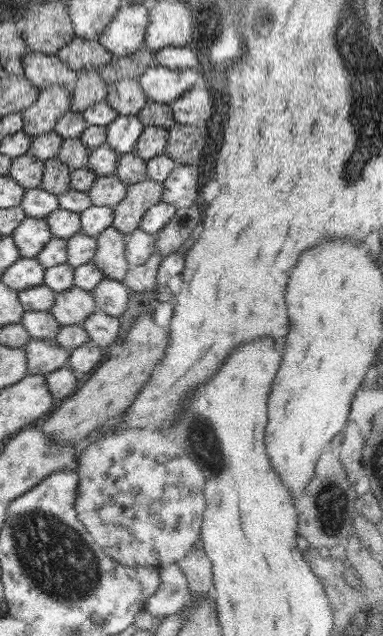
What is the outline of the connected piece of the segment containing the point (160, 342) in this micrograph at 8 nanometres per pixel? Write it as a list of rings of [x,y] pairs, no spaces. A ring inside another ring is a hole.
[[[141,314],[135,324],[131,326],[126,340],[123,340],[123,352],[117,356],[111,356],[101,366],[92,372],[92,376],[79,390],[76,390],[72,395],[59,401],[59,406],[49,415],[47,422],[40,427],[47,438],[55,442],[70,442],[72,440],[79,440],[79,438],[89,438],[89,434],[93,435],[100,432],[100,429],[110,426],[112,422],[117,421],[124,416],[128,408],[133,404],[138,394],[143,389],[143,385],[149,381],[149,377],[153,375],[156,367],[160,364],[163,356],[165,356],[165,348],[167,348],[169,336],[167,331],[157,326],[154,321],[153,315]]]

